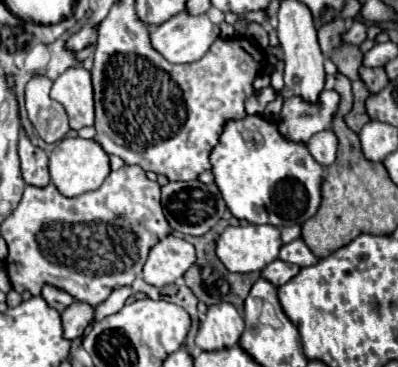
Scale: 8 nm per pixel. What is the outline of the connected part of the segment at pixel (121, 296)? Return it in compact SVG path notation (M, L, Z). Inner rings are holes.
M132 287L114 289L114 291L110 293L110 297L108 297L104 303L100 303L100 305L96 307L96 317L94 317L94 321L98 323L98 321L102 321L104 317L114 315L116 311L120 311L120 309L124 307L124 303L128 301L130 295L132 295Z

